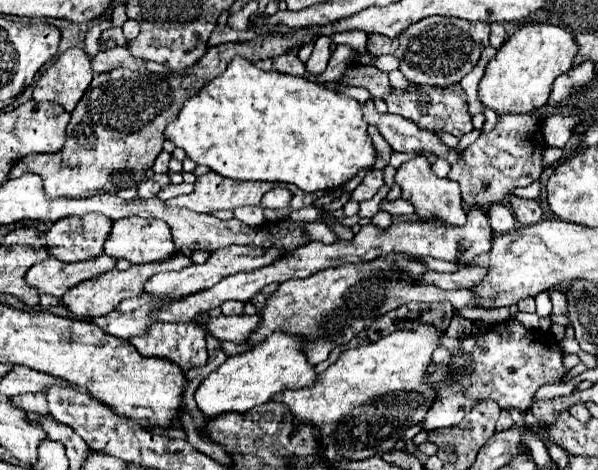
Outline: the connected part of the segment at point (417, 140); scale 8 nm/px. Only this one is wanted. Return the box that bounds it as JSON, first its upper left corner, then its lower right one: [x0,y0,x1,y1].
[361,100,463,164]

